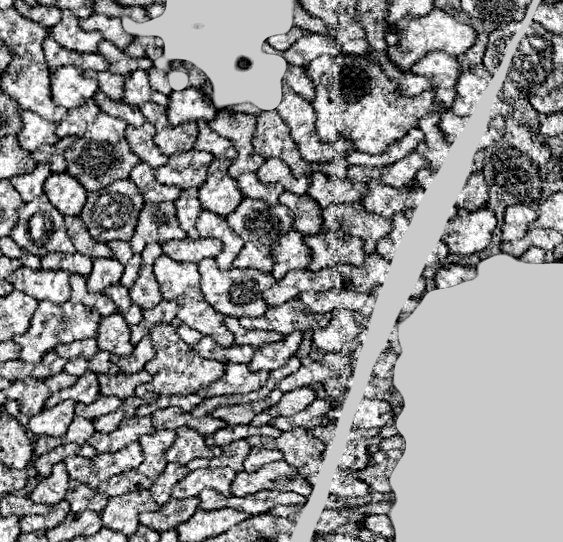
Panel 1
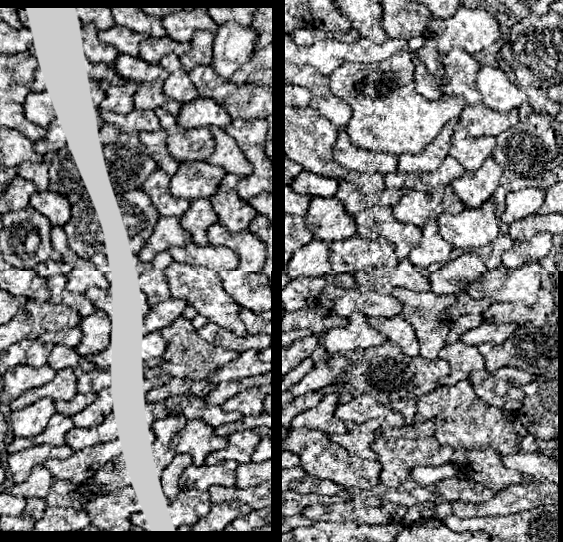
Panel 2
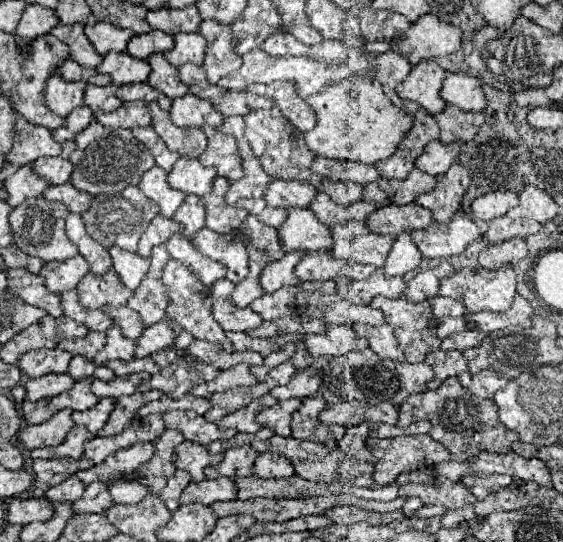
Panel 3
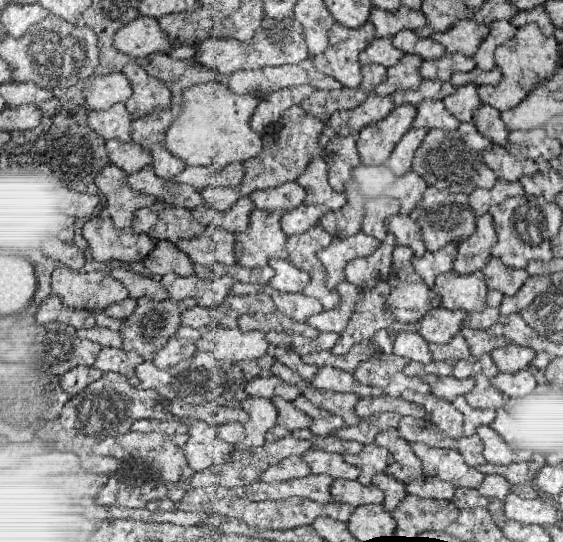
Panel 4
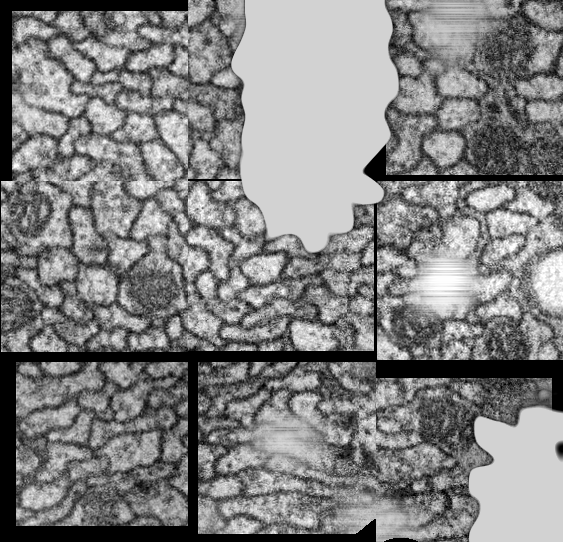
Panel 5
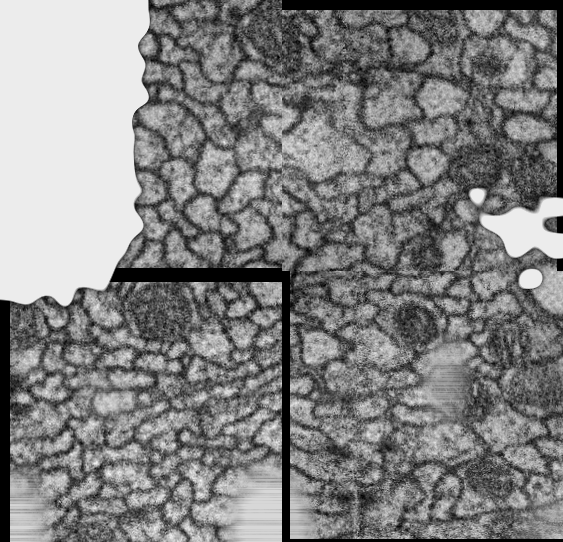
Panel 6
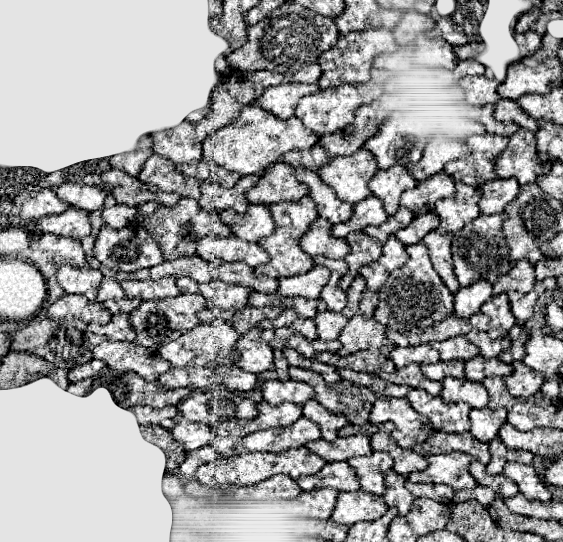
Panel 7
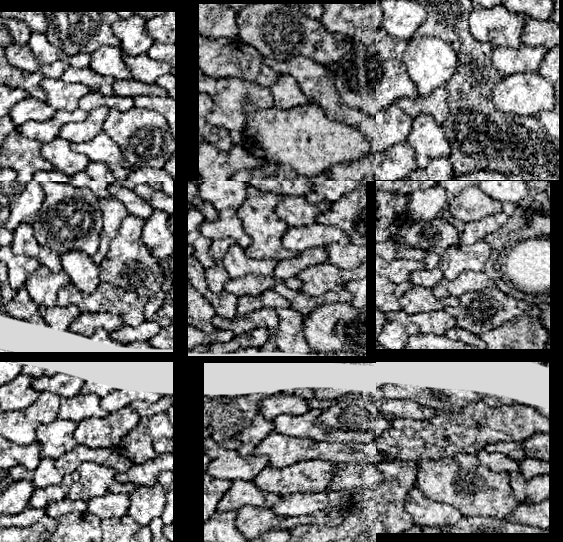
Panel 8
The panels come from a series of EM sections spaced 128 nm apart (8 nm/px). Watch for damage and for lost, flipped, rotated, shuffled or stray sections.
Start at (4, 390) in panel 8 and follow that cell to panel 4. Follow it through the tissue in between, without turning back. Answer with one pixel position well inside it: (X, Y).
(519, 385)

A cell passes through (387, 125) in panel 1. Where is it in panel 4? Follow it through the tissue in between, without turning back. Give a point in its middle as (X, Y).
(212, 130)

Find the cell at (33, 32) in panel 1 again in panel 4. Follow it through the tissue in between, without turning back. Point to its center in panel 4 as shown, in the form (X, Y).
(551, 98)

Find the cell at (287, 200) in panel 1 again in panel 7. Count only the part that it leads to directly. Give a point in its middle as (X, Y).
(291, 220)

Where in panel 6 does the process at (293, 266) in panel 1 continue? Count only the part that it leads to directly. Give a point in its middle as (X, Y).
(271, 292)

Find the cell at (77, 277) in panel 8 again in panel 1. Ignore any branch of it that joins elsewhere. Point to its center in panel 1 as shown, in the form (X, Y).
(107, 272)

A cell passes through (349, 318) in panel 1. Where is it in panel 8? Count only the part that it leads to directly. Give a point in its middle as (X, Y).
(291, 340)

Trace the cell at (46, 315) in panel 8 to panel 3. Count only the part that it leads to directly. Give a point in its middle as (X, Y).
(92, 344)

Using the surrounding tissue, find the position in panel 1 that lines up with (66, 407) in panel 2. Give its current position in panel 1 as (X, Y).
(84, 412)

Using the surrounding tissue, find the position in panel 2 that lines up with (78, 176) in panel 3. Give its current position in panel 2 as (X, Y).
(58, 186)

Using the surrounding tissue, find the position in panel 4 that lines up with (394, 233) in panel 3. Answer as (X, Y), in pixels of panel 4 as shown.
(168, 233)

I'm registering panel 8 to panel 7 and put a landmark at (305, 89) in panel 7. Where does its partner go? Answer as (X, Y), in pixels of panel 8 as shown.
(269, 83)

